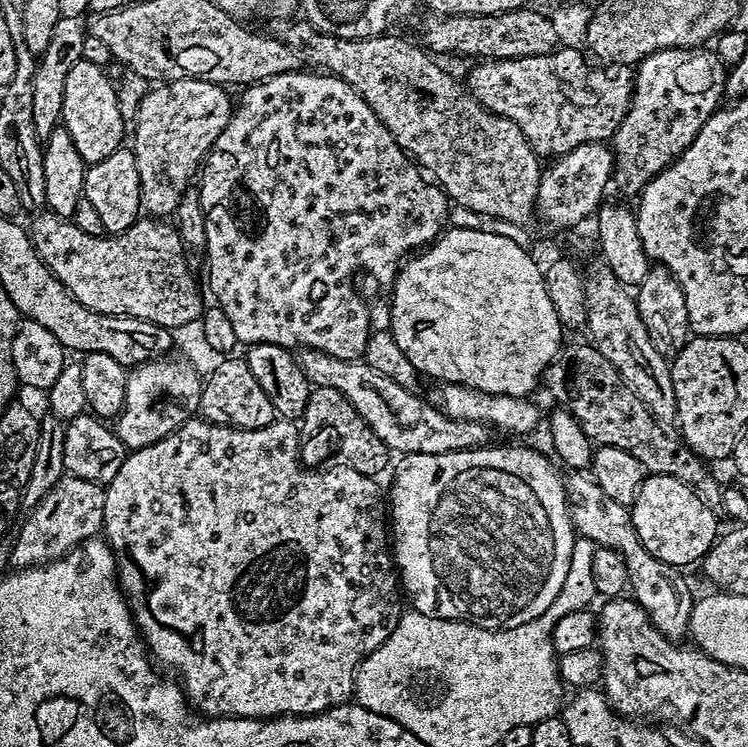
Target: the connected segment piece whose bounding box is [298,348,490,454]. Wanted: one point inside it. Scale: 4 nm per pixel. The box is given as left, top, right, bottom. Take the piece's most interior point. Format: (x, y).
(406, 423)

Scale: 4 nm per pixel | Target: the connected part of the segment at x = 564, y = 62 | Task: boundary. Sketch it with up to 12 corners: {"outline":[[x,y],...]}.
{"outline":[[576,48],[488,58],[472,97],[536,155],[611,141],[634,72]]}

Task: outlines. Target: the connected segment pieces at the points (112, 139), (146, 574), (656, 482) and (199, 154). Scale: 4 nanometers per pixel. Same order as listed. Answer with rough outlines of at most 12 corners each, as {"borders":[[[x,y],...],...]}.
{"borders":[[[80,59],[66,74],[62,127],[85,165],[126,136],[114,86]],[[297,425],[131,449],[102,536],[205,717],[316,716],[401,618]],[[645,475],[630,506],[646,550],[703,561],[717,513],[678,478]],[[223,84],[149,87],[130,147],[145,213],[168,218],[226,130]]]}

